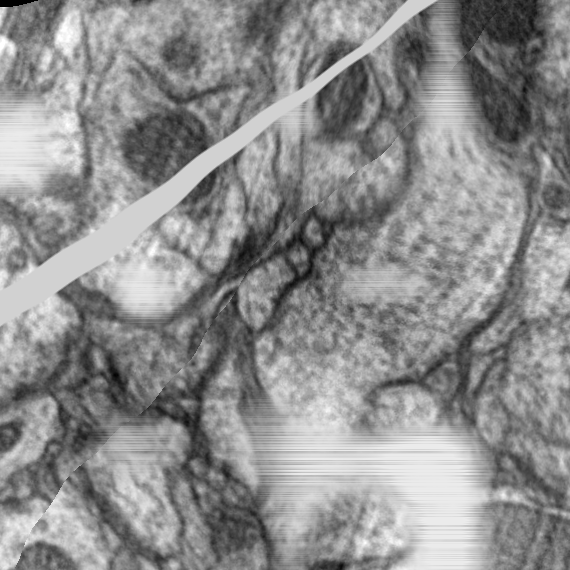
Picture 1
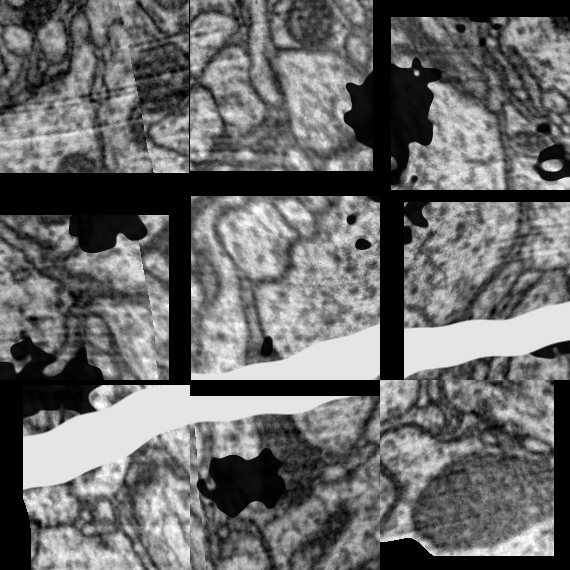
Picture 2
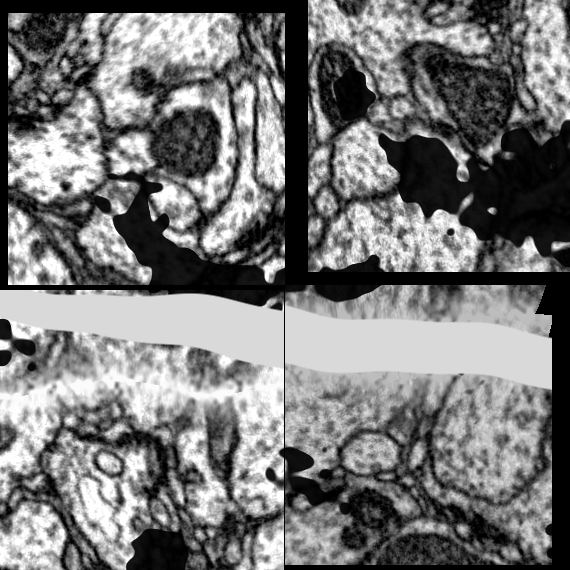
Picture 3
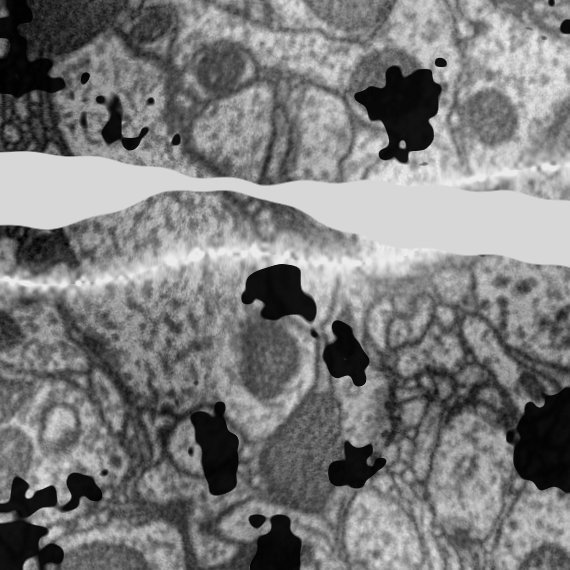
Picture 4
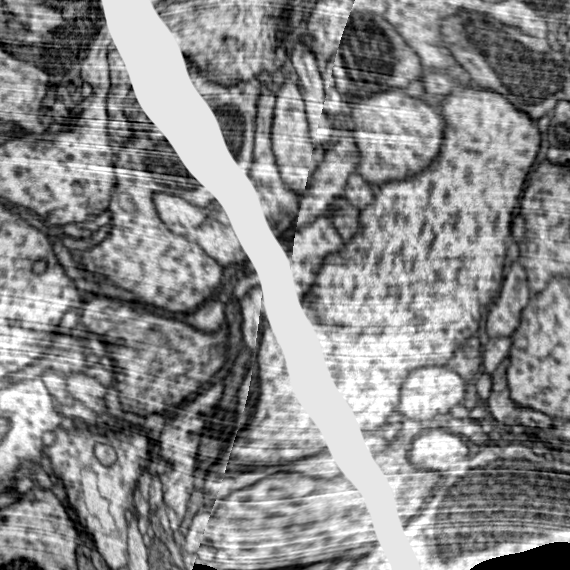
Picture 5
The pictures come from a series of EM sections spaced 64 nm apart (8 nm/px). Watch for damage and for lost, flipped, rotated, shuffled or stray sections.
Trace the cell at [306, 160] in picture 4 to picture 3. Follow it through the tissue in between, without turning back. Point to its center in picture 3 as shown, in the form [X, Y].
[275, 161]

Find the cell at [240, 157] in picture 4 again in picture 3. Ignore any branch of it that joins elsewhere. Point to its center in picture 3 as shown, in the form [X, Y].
[366, 157]

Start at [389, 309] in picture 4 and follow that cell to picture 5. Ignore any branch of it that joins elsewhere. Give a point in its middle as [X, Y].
[209, 320]

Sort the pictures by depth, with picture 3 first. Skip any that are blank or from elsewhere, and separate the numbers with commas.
3, 5, 1, 2, 4

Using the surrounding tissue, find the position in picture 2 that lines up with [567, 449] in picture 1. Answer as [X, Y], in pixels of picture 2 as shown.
[525, 398]

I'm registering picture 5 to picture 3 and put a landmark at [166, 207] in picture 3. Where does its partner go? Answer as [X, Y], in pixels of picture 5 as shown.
[165, 213]

